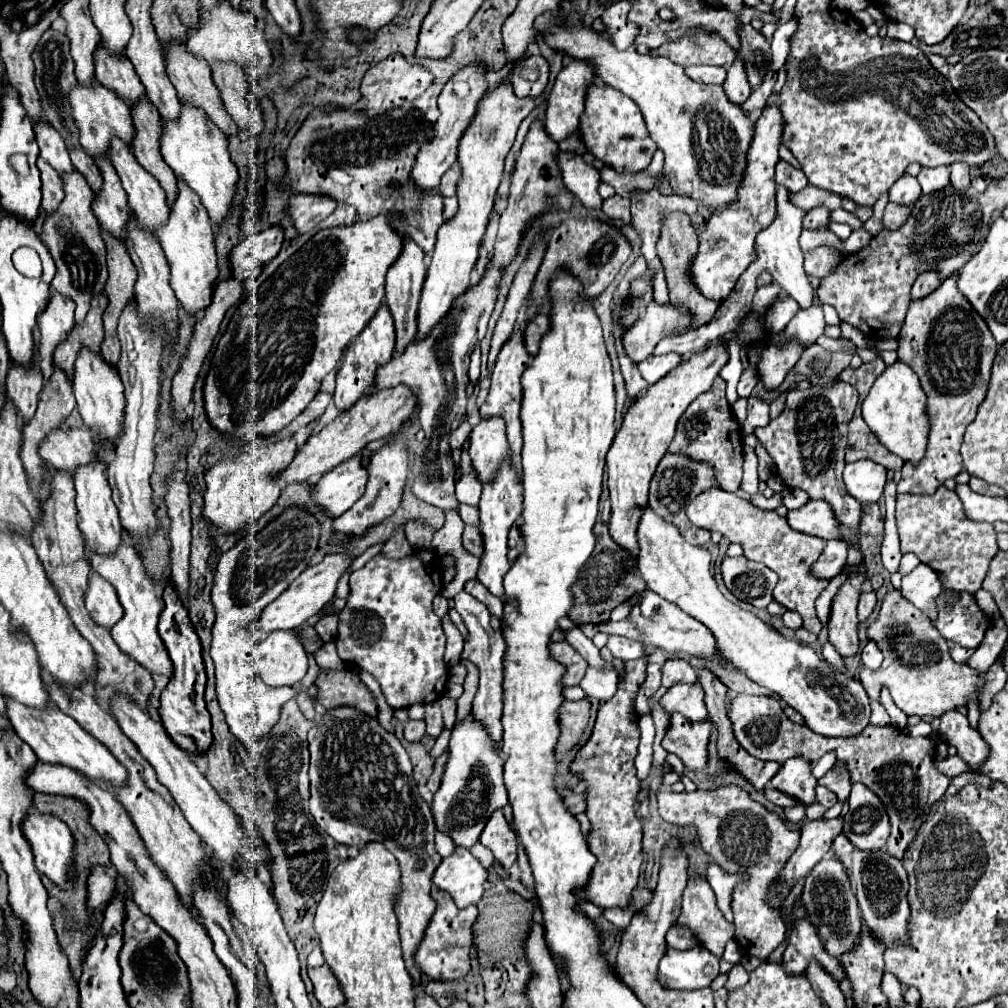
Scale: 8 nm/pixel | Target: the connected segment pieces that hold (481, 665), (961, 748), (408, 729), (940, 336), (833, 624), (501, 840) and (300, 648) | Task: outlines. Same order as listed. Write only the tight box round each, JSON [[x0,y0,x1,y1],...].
[[456,591,504,743],[940,711,988,769],[404,719,426,741],[898,273,998,495],[828,573,864,659],[480,809,518,869],[254,629,308,685]]

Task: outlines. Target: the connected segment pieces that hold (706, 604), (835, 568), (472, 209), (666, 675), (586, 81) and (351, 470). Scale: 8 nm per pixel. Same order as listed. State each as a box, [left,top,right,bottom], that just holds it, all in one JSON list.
[[638,505,870,737],[812,539,848,579],[418,83,536,337],[662,657,698,687],[546,61,596,143],[314,453,368,517]]

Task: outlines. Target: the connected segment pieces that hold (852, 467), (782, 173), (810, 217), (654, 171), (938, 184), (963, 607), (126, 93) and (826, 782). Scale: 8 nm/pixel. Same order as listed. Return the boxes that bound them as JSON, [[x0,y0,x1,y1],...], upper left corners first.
[[844,459,886,503],[776,159,808,193],[804,207,830,231],[644,149,664,179],[916,165,950,195],[934,593,992,649],[96,45,146,109],[818,763,852,801]]

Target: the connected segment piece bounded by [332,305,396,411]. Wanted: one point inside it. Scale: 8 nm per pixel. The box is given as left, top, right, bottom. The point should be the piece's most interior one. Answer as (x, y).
(374, 346)

